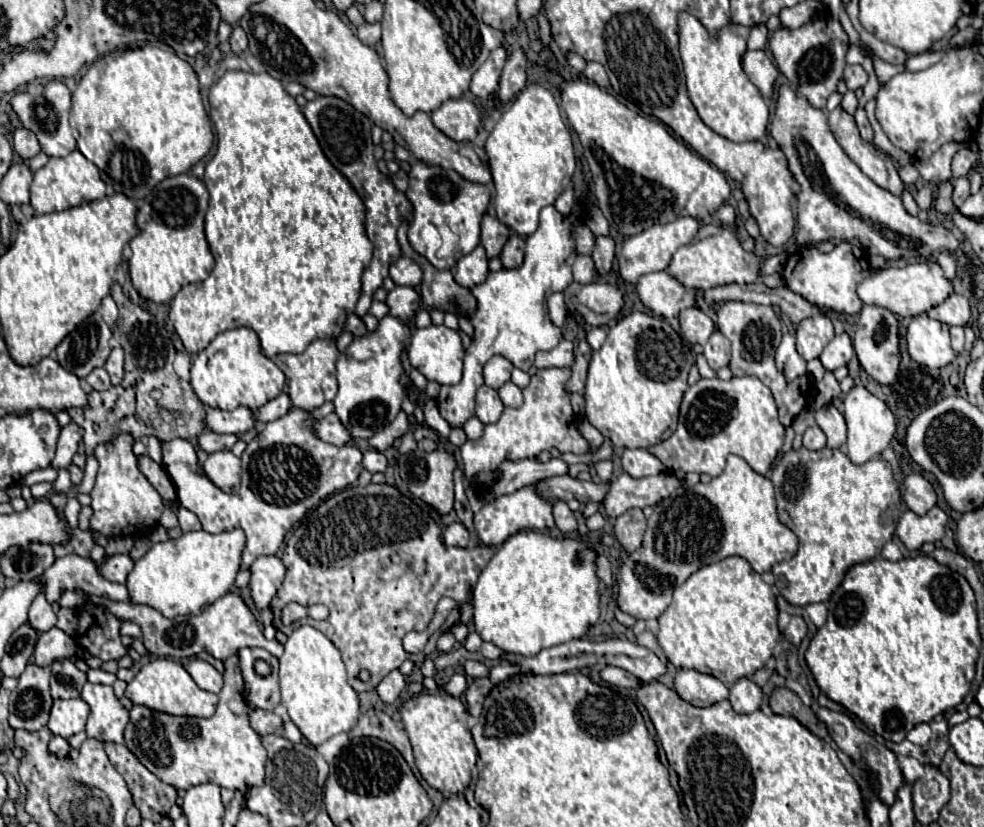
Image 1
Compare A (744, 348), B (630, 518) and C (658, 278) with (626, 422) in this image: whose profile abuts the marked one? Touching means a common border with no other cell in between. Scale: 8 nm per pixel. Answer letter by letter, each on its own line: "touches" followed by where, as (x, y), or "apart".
A: apart
B: apart
C: touches (660, 317)

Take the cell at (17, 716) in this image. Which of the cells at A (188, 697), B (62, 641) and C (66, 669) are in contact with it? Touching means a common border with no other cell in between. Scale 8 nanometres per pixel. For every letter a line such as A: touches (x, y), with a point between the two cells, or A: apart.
A: apart
B: touches (40, 665)
C: touches (50, 684)

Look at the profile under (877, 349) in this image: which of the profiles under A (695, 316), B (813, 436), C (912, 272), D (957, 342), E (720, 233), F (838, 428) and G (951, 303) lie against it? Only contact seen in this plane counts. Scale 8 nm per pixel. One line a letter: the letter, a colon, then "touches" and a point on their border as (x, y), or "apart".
A: apart
B: apart
C: touches (884, 308)
D: apart
E: apart
F: apart
G: apart

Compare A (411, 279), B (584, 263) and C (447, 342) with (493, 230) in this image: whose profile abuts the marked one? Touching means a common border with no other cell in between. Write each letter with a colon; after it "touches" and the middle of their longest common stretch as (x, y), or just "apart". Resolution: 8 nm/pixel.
A: apart
B: apart
C: apart

